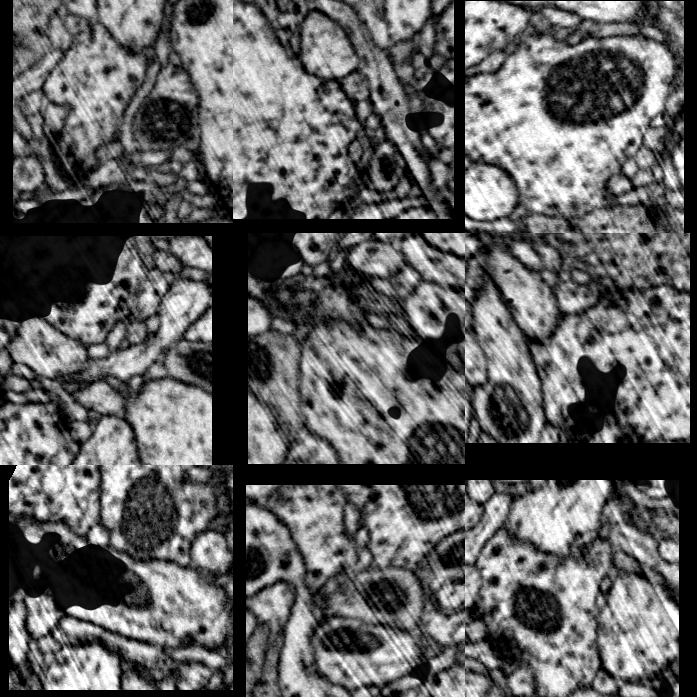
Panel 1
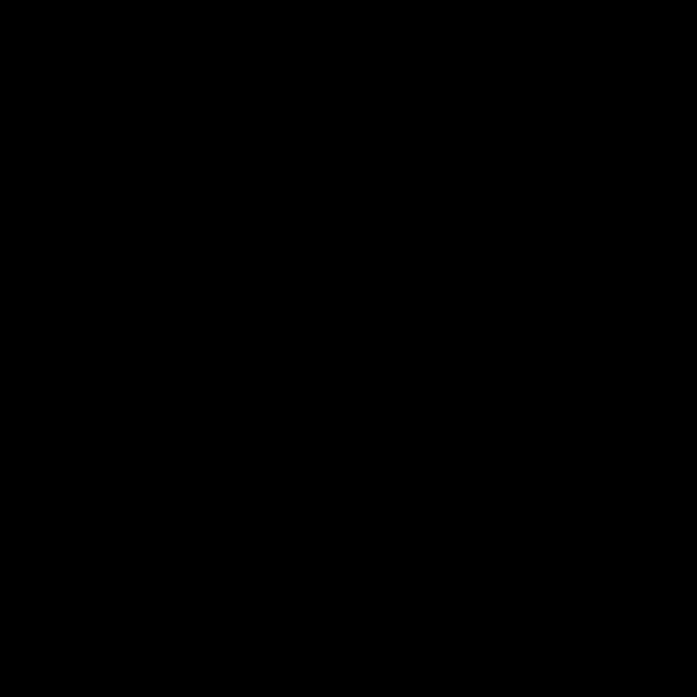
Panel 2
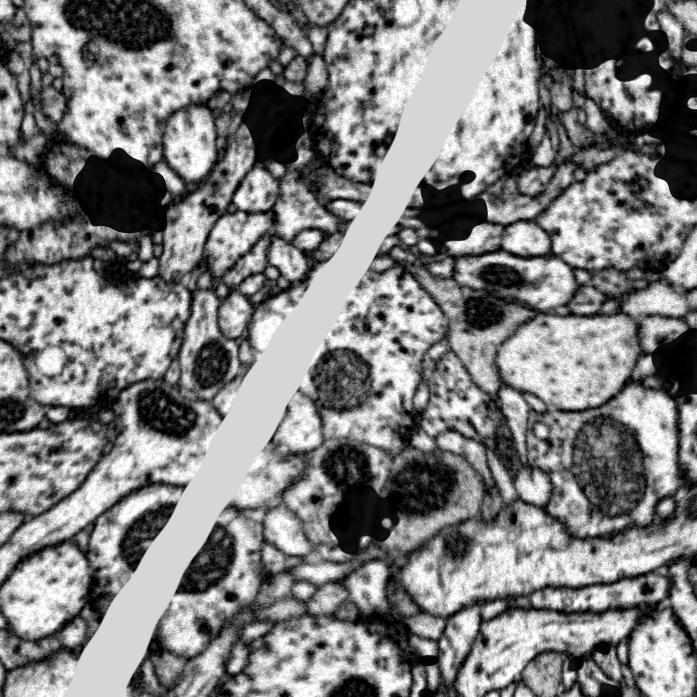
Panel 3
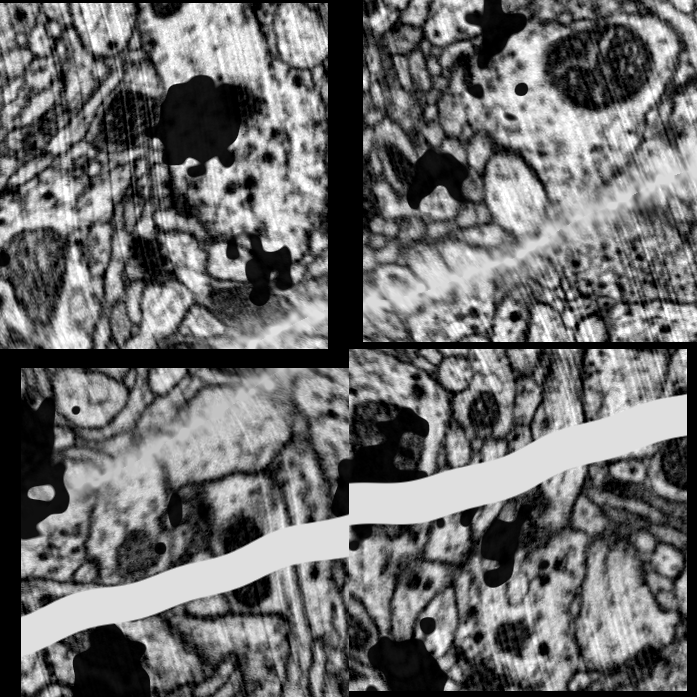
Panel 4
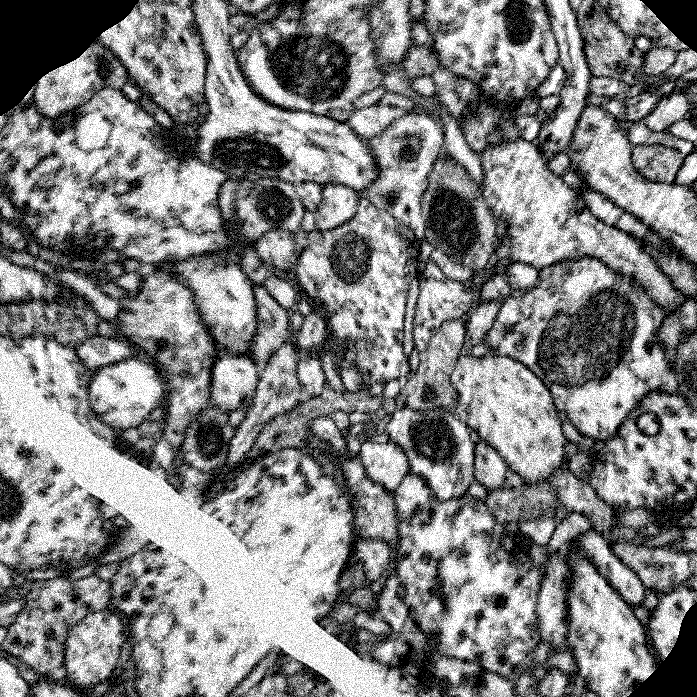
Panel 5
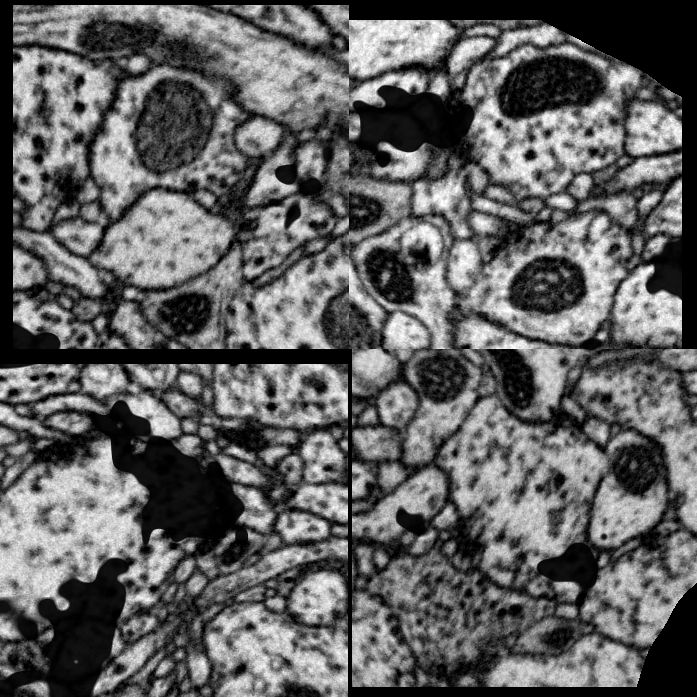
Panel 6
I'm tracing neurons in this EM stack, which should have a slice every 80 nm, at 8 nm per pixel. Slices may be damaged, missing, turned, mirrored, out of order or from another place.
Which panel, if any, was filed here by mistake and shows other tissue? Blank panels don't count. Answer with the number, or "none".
none

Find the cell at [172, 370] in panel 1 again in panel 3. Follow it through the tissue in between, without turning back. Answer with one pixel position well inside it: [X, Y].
[481, 317]

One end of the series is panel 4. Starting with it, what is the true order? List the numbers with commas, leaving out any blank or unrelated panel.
4, 1, 6, 3, 5

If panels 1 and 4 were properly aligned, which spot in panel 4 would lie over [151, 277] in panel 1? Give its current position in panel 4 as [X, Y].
[126, 263]

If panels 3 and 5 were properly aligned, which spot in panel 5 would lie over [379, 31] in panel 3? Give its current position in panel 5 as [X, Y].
[156, 594]

